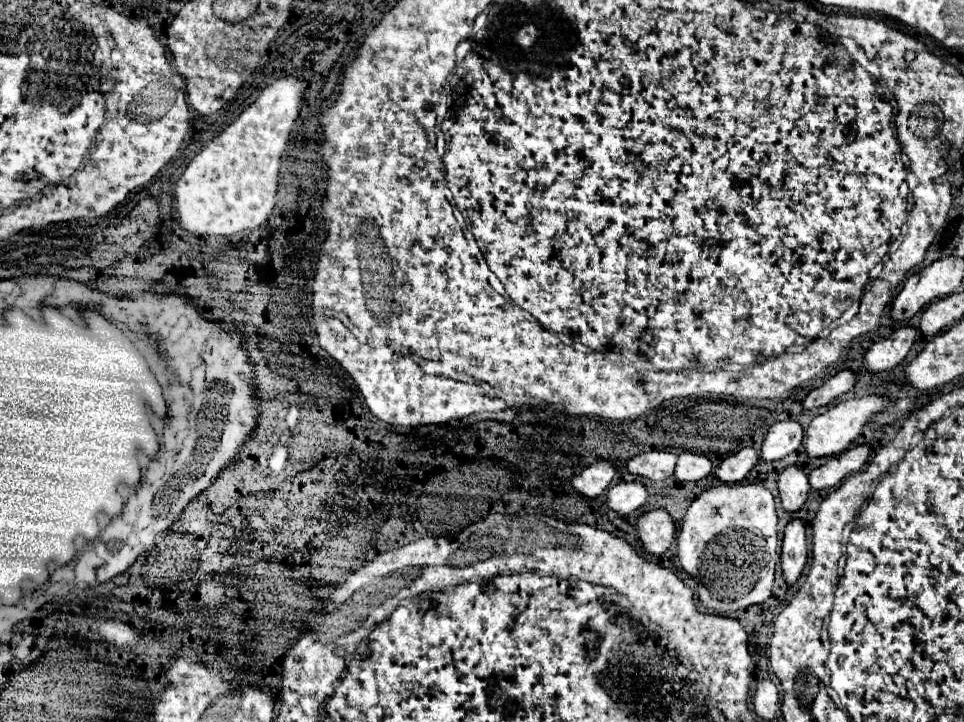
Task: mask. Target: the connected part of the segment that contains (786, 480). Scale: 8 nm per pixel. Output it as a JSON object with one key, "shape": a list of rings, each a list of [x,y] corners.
{"shape":[[[788,467],[780,473],[778,477],[778,495],[782,501],[782,509],[788,513],[796,513],[806,497],[808,497],[810,485],[808,485],[808,477],[804,475],[804,471],[800,467]]]}

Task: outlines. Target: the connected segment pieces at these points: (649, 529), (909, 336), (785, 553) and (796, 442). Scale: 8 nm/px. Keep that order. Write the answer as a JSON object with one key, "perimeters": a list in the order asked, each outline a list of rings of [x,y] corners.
{"perimeters":[[[[654,509],[640,515],[636,527],[636,535],[642,543],[642,549],[652,555],[662,555],[672,545],[676,535],[676,525],[672,517],[662,509]]],[[[900,327],[888,339],[882,339],[868,349],[862,361],[864,369],[870,373],[890,371],[908,355],[908,351],[914,345],[914,339],[916,339],[914,327]]],[[[792,519],[784,531],[782,539],[782,573],[788,585],[794,585],[802,575],[808,561],[808,545],[806,545],[806,523],[800,519]]],[[[780,421],[768,429],[768,435],[762,443],[760,459],[766,463],[778,461],[794,453],[802,445],[802,427],[796,421]]]]}

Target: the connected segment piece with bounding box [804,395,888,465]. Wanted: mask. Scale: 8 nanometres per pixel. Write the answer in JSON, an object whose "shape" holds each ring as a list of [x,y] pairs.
{"shape":[[[866,395],[866,397],[858,397],[858,399],[850,399],[850,401],[842,401],[836,407],[826,409],[822,415],[816,415],[806,431],[806,439],[804,439],[804,451],[808,455],[806,465],[812,463],[812,459],[818,457],[832,457],[832,455],[840,455],[842,451],[846,451],[850,447],[850,443],[860,435],[862,427],[866,425],[866,421],[882,411],[886,407],[888,399],[886,397],[878,397],[878,395]]]}

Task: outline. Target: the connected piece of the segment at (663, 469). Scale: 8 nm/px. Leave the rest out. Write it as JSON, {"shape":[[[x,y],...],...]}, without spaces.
{"shape":[[[648,451],[648,453],[640,453],[640,455],[632,457],[626,463],[626,469],[628,469],[628,473],[646,477],[650,481],[664,481],[666,477],[670,477],[674,473],[676,459],[678,459],[678,455],[668,453],[668,451]]]}

